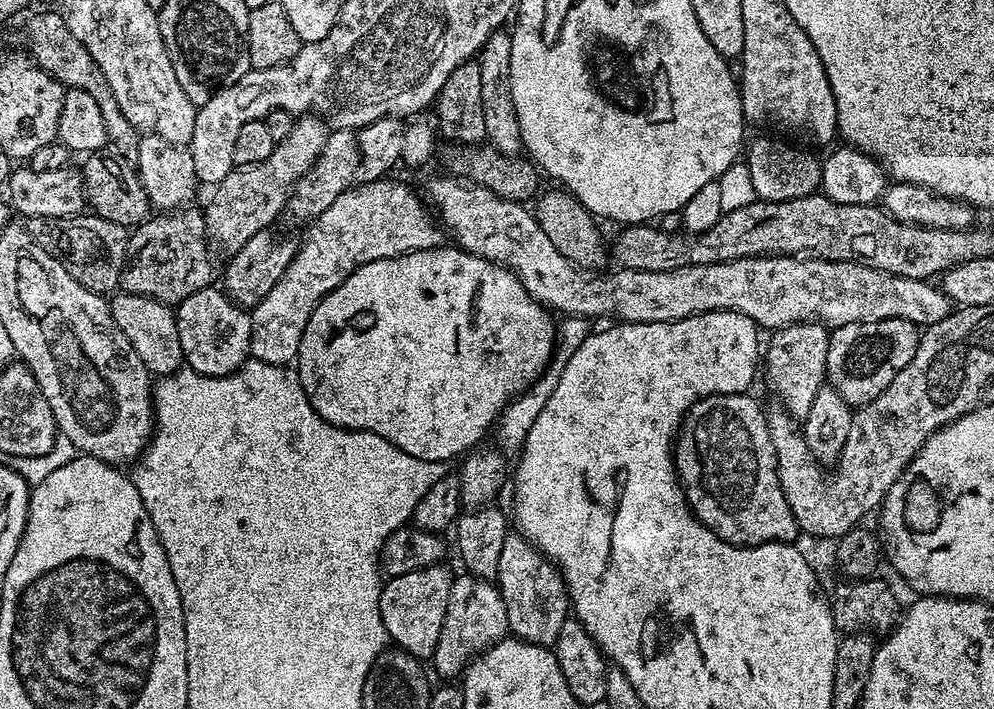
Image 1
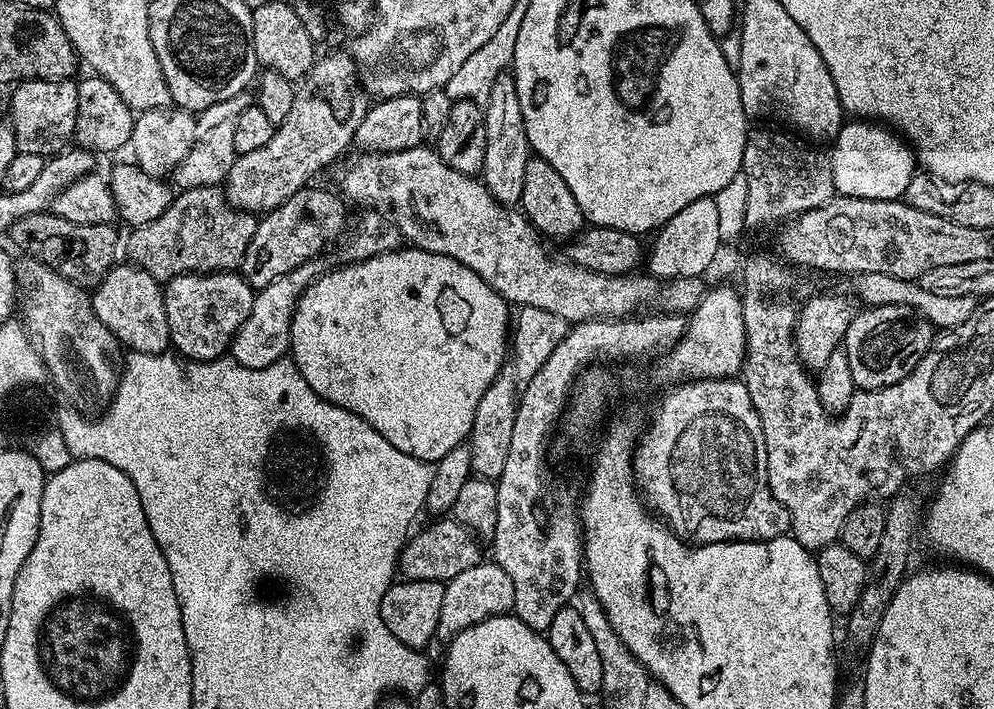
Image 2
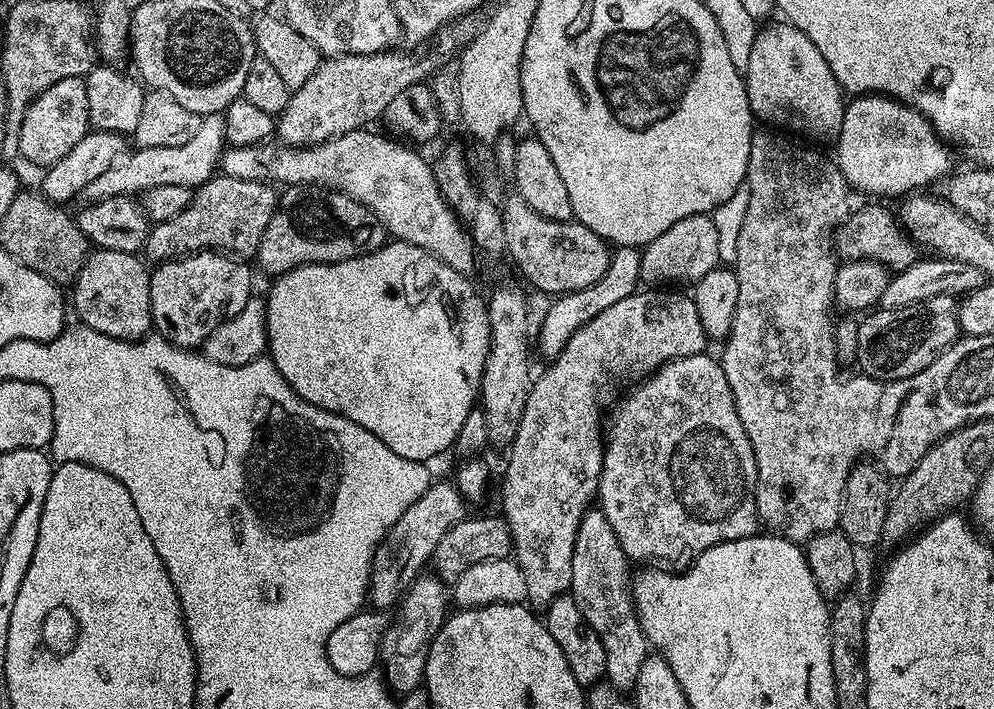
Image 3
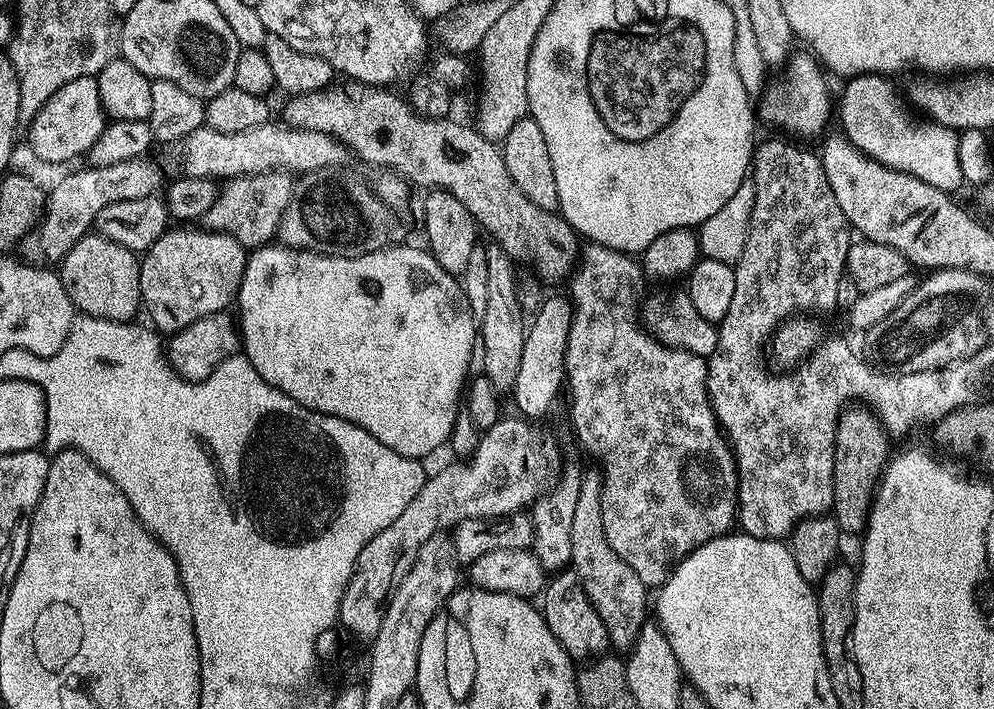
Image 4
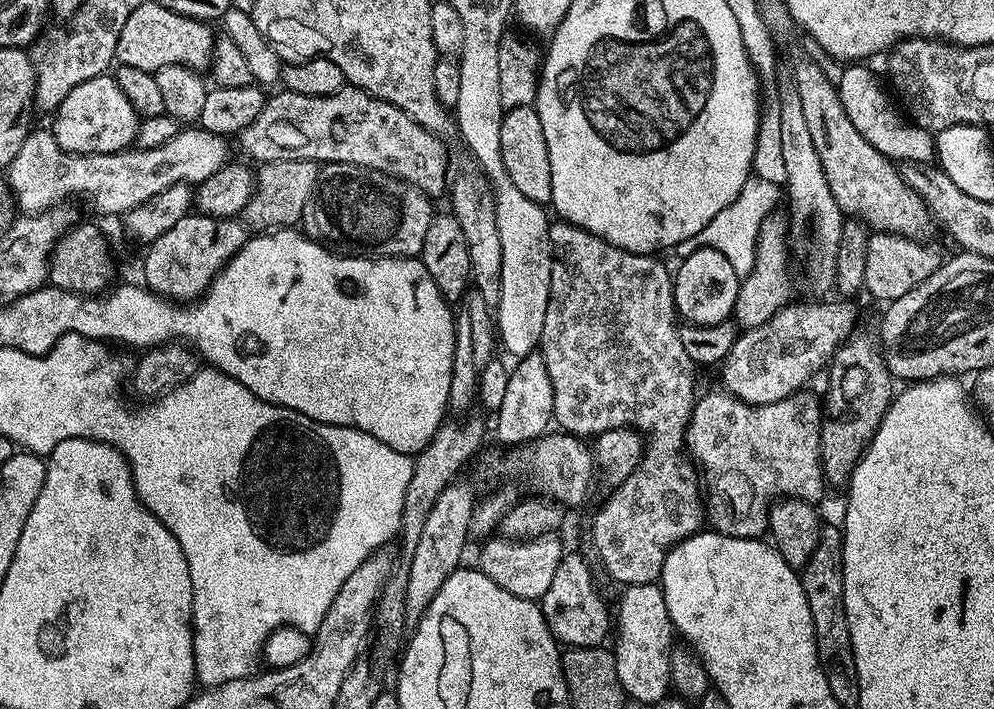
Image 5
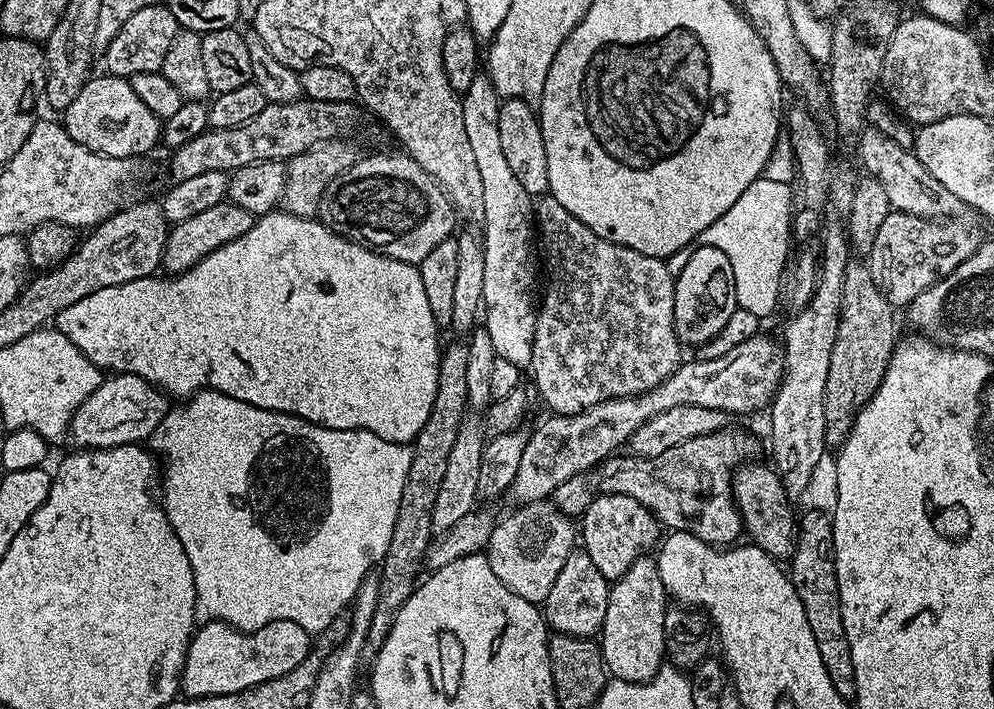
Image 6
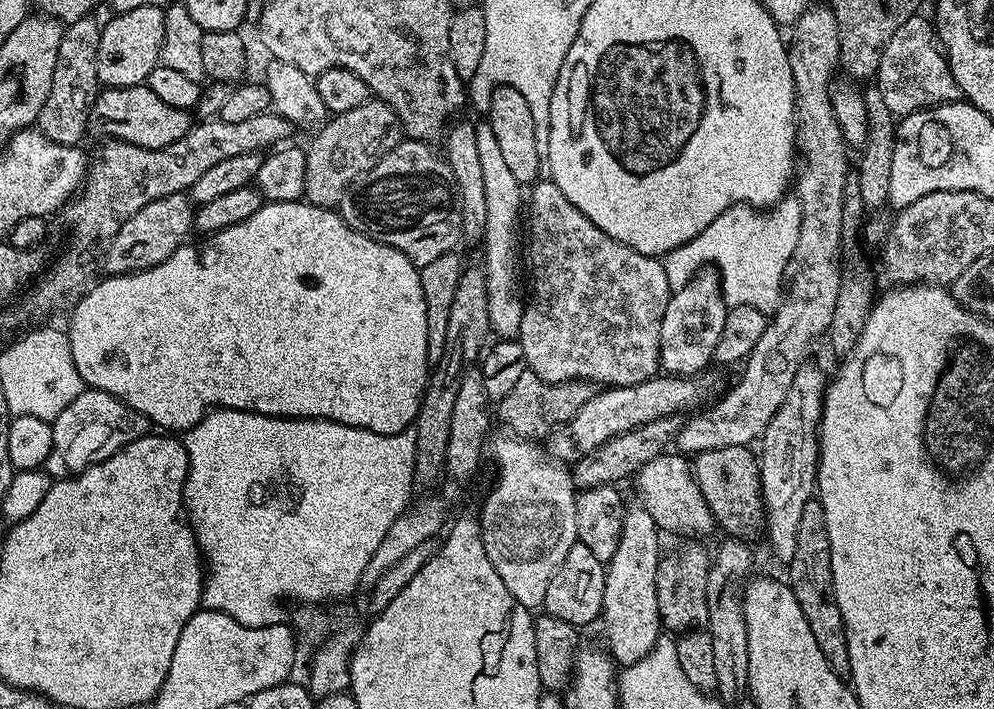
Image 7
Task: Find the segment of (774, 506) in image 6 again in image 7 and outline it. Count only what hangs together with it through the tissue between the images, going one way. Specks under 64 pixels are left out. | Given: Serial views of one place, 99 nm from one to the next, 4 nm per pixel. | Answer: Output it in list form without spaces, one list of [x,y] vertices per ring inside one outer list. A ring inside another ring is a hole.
[[[726,446],[726,450],[710,450],[697,452],[691,461],[692,474],[698,482],[698,490],[702,490],[702,498],[706,498],[706,506],[710,506],[712,516],[715,518],[719,531],[728,533],[729,537],[753,542],[765,535],[764,523],[764,495],[760,489],[760,461],[757,453],[748,446]]]

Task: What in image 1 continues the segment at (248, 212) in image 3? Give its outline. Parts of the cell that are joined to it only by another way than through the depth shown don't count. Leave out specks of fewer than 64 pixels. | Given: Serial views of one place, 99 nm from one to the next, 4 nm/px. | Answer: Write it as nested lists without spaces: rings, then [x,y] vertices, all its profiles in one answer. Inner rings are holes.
[[[185,206],[153,215],[131,233],[130,252],[134,259],[121,274],[119,287],[130,294],[142,294],[175,306],[191,292],[213,287],[218,264],[216,268],[211,251],[204,214],[199,207]]]

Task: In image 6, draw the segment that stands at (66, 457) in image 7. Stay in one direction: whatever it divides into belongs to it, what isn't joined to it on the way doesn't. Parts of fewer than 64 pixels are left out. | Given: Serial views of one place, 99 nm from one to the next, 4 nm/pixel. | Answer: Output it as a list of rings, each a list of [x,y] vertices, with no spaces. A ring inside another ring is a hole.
[[[117,372],[101,379],[100,385],[77,406],[68,424],[67,435],[77,449],[113,448],[123,444],[140,444],[154,434],[162,418],[170,411],[170,400],[156,385],[132,372]]]

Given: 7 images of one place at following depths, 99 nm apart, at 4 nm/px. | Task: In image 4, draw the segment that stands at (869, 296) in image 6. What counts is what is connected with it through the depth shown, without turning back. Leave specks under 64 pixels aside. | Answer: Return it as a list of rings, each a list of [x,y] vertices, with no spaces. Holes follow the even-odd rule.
[[[848,406],[836,419],[834,442],[834,478],[832,479],[831,515],[840,526],[841,533],[863,533],[868,523],[870,501],[876,485],[890,459],[890,437],[880,417],[867,406]]]

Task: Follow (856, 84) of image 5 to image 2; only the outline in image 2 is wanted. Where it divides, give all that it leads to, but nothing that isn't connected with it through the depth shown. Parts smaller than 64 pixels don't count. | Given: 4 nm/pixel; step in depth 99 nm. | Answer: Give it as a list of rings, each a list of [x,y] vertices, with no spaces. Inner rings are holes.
[[[849,119],[831,141],[832,157],[826,163],[832,170],[837,193],[850,198],[899,200],[910,178],[918,171],[918,161],[909,145],[893,129],[871,120]]]

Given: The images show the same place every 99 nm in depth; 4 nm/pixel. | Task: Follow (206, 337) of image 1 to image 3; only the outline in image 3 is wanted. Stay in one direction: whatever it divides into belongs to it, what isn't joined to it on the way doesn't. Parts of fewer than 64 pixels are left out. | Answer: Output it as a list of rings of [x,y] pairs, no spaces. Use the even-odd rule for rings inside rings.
[[[205,250],[181,256],[175,260],[166,260],[157,263],[150,272],[150,310],[152,311],[152,327],[179,348],[196,350],[203,345],[205,338],[220,325],[228,320],[246,302],[253,299],[252,272],[247,268],[243,259],[232,254],[225,254],[219,250]]]

